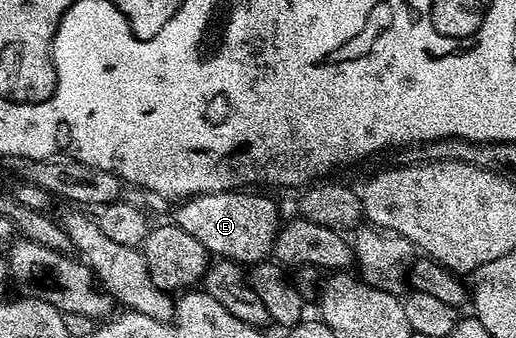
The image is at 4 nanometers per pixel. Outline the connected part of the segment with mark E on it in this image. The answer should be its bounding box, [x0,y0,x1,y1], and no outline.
[173,189,281,265]

